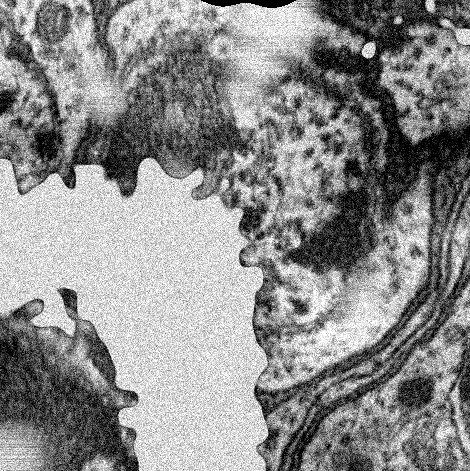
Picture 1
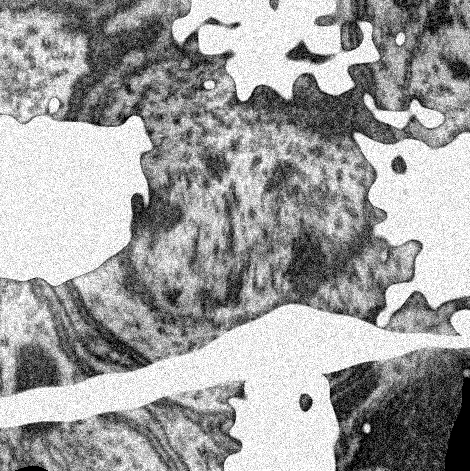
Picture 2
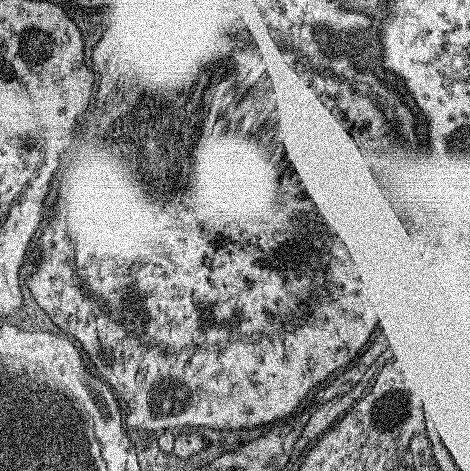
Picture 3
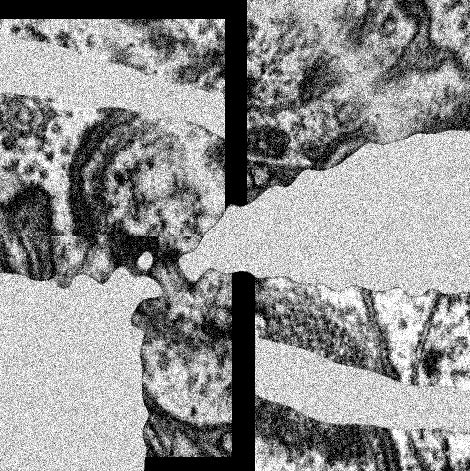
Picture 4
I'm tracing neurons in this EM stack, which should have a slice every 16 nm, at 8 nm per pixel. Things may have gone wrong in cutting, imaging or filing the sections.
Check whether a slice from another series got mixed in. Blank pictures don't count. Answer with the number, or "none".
none

